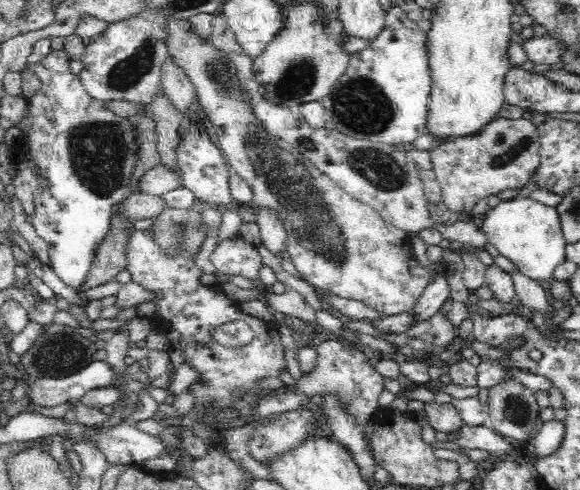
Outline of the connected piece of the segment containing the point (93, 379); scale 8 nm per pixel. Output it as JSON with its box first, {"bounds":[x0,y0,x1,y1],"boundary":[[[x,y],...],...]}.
{"bounds":[27,360,116,407],"boundary":[[[93,360],[88,366],[64,378],[44,377],[31,382],[27,396],[35,405],[55,407],[78,402],[96,388],[114,388],[116,373],[105,360]]]}

